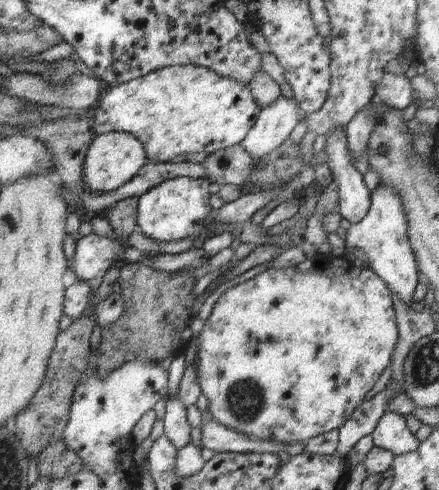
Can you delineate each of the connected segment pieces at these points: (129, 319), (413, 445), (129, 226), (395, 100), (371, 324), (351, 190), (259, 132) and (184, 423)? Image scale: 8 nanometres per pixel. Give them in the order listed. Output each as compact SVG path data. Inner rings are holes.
M141 260L136 263L126 262L120 266L117 282L123 290L126 306L116 322L101 327L102 340L96 353L96 376L100 380L104 380L109 372L125 362L138 358L161 363L170 355L170 340L174 346L178 338L186 338L188 335L187 322L195 311L196 296L192 290L197 280L194 280L193 269L169 273L154 270Z
M390 411L380 418L371 435L377 447L392 452L394 456L416 452L420 443L406 426L404 417Z
M130 197L112 205L106 214L105 219L110 222L115 238L122 248L128 246L128 236L137 229L137 204L138 197Z
M384 73L374 86L374 94L379 101L401 111L415 100L414 92L410 79L403 74Z
M316 253L312 258L306 258L304 262L286 268L271 268L242 284L237 284L225 290L214 304L209 317L204 321L204 328L194 337L196 350L196 372L198 384L202 394L206 396L209 404L207 411L212 418L222 426L231 428L252 440L272 440L276 444L290 445L295 442L307 444L313 439L318 439L320 434L338 430L350 416L356 407L364 401L368 392L384 368L390 364L395 352L395 346L399 337L397 327L397 314L392 306L393 292L386 283L374 274L368 266L358 268L352 266L347 256L337 257L333 254Z
M336 128L335 133L326 134L324 154L333 181L338 186L339 215L353 225L366 216L371 202L370 191L351 161L347 140L345 128Z
M282 95L274 104L260 109L256 124L241 142L242 148L254 159L268 156L290 137L302 117L295 98Z
M178 393L167 400L163 420L164 435L172 442L176 450L190 444L190 430L195 423L194 413L184 410L184 404L178 398Z

